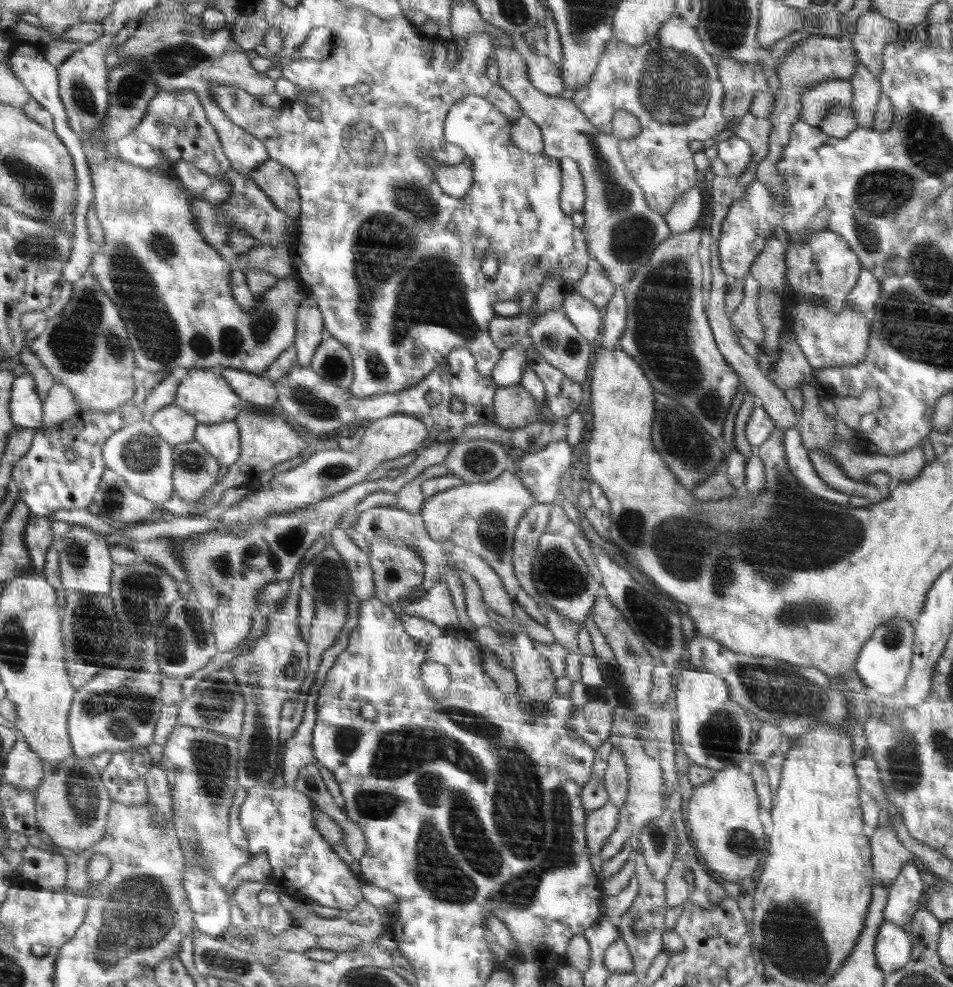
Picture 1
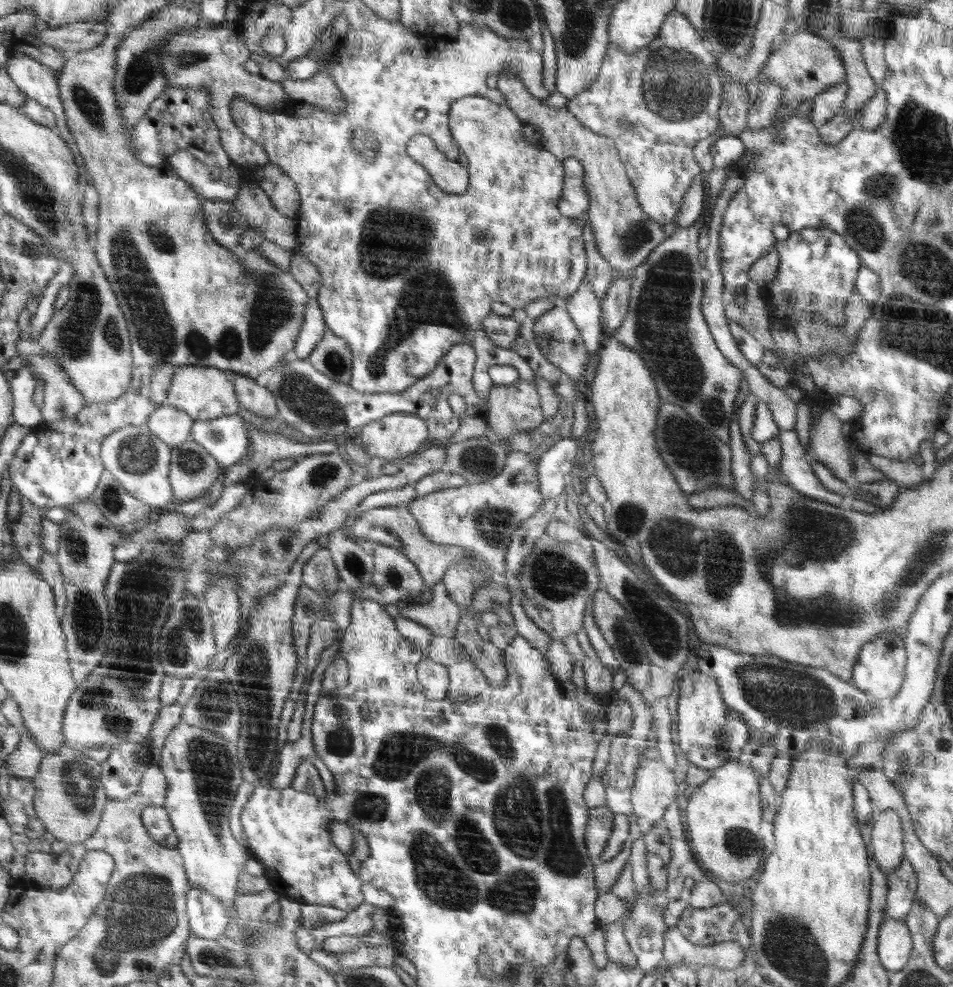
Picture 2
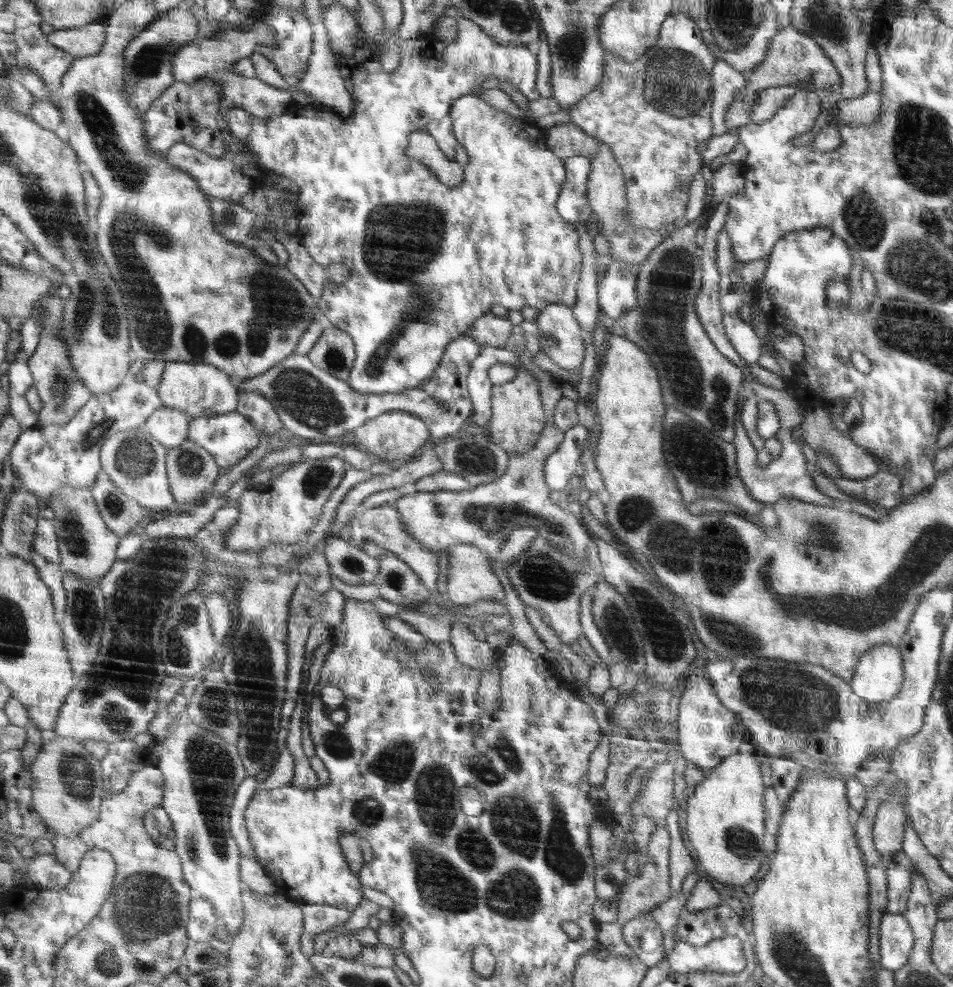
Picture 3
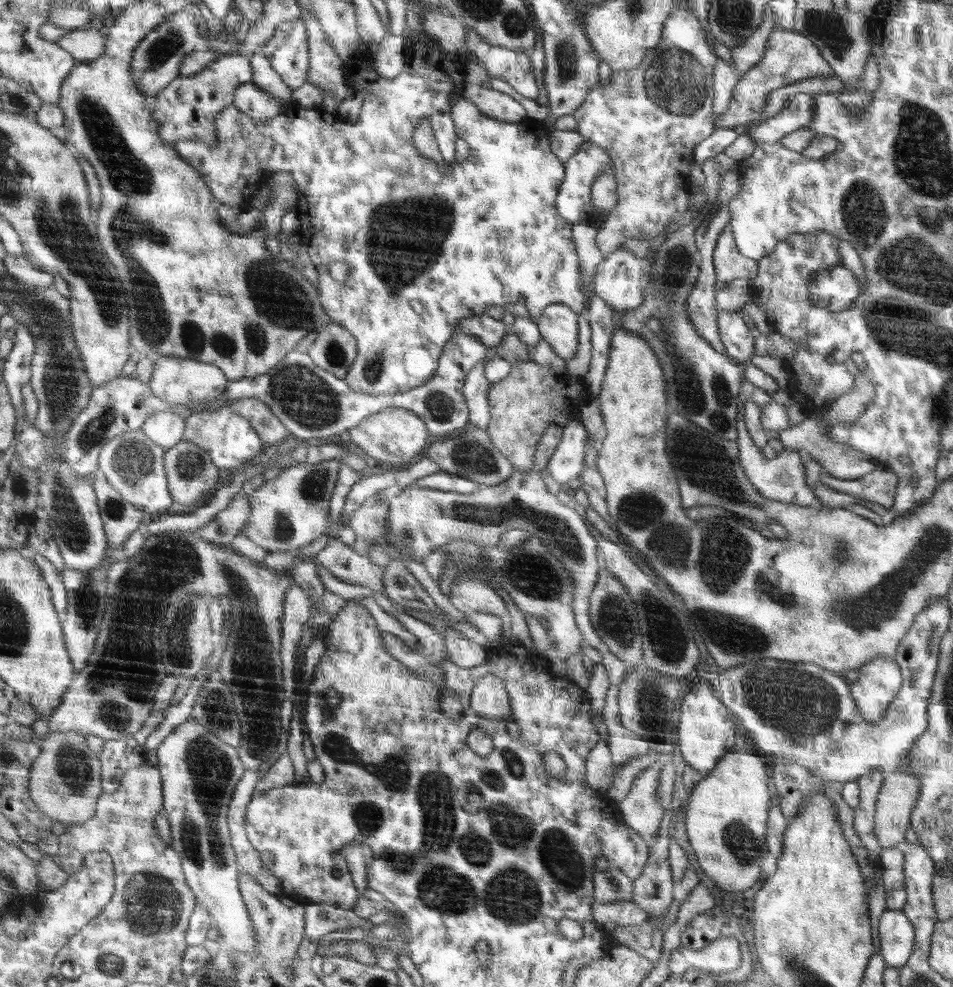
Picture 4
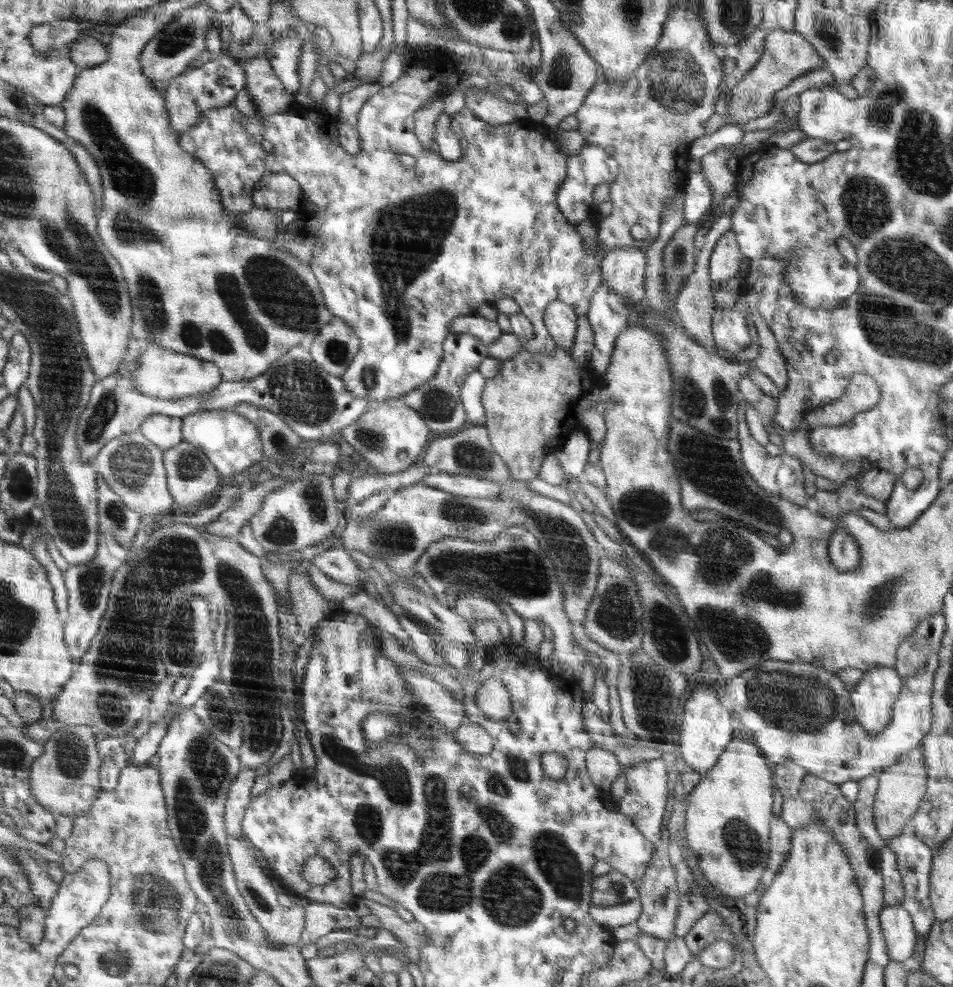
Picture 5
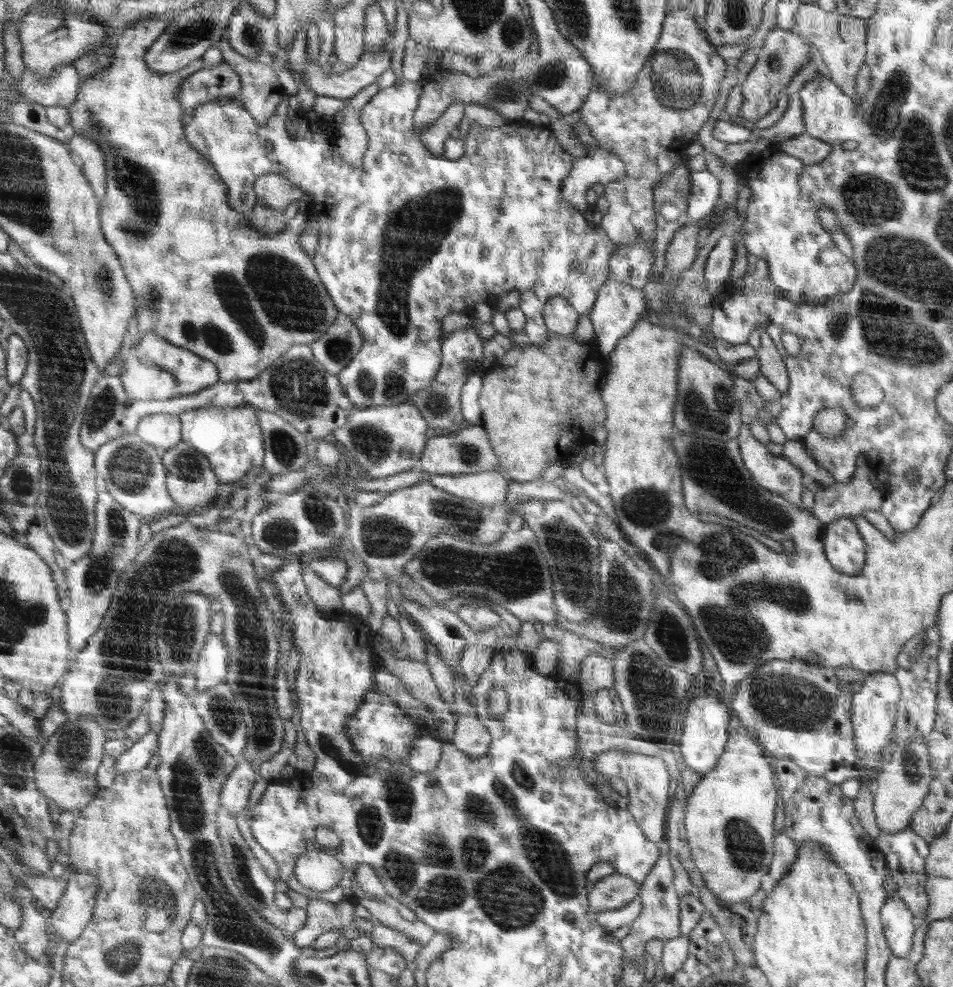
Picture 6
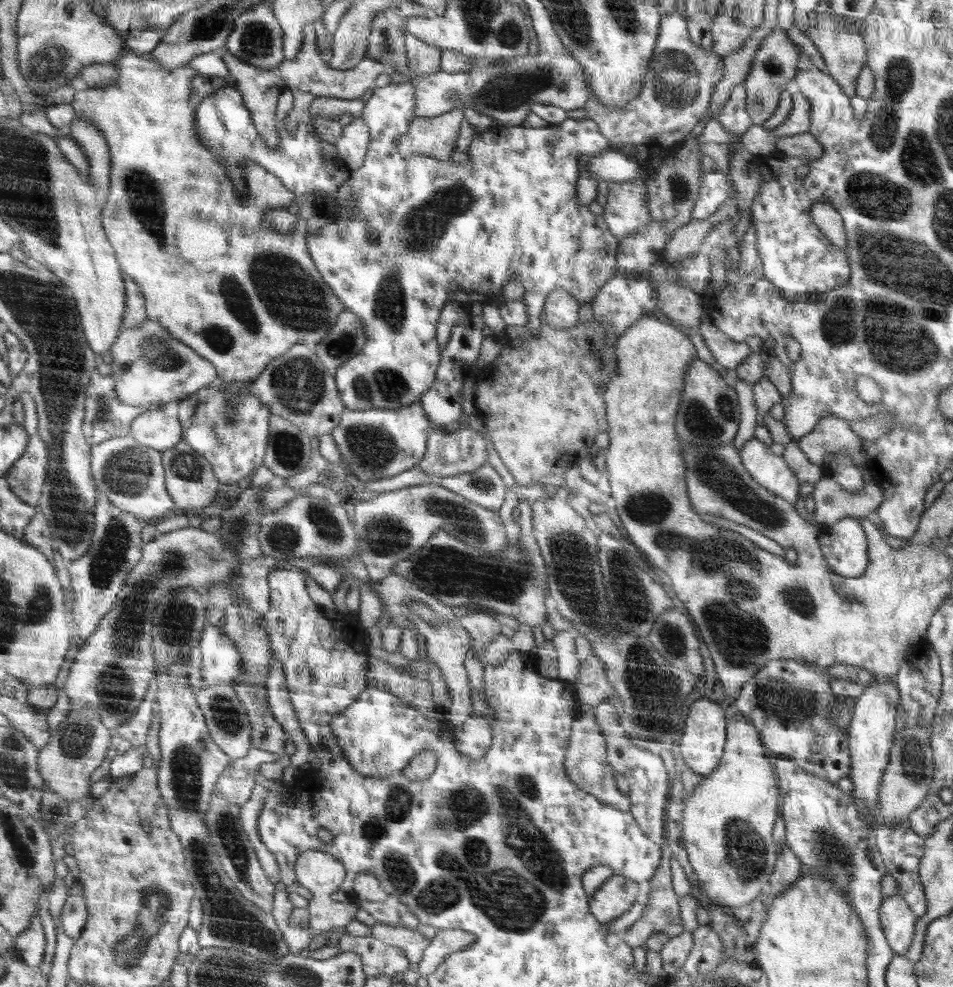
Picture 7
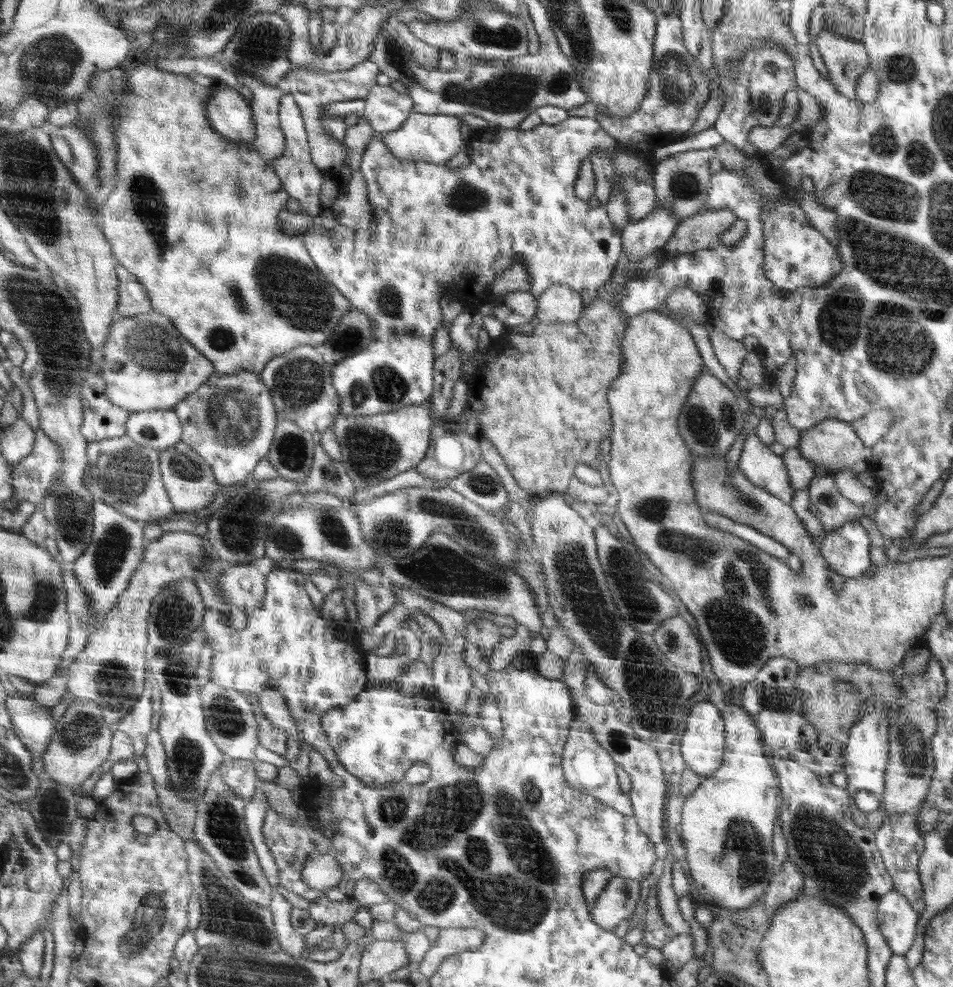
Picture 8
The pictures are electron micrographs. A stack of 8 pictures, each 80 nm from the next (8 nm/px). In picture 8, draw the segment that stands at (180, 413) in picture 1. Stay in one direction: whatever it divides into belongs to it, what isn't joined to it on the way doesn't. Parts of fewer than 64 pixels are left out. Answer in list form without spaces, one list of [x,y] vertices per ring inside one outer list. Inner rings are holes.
[[[171,409],[134,412],[128,418],[125,434],[145,447],[165,451],[181,442],[183,423]]]

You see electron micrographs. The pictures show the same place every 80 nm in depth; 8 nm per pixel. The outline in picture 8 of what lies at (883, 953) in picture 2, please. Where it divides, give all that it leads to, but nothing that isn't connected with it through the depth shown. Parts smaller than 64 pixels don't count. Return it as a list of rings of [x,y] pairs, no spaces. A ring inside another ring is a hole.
[[[889,891],[877,908],[880,932],[893,954],[904,954],[912,946],[919,919],[918,912],[902,894]]]

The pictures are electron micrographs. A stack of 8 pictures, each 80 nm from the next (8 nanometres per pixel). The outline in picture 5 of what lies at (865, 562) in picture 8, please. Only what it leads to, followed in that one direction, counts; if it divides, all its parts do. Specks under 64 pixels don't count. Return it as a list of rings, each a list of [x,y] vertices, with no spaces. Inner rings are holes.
[[[838,527],[834,532],[831,532],[828,555],[831,563],[842,572],[852,570],[861,563],[858,543],[849,534],[846,527]]]

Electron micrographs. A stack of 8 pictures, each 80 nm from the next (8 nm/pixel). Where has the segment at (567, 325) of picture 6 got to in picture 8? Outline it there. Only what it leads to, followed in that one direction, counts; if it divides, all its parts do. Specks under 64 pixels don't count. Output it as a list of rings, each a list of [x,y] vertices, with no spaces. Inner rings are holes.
[[[552,284],[538,298],[535,318],[542,323],[576,323],[583,312],[580,293],[564,284]]]

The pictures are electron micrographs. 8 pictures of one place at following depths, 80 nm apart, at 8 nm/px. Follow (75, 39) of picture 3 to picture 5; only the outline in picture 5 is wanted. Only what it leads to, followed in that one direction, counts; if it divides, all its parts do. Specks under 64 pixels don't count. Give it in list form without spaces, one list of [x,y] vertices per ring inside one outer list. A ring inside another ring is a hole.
[[[90,35],[80,36],[71,47],[68,47],[68,50],[68,55],[78,73],[81,70],[98,66],[108,58],[106,43],[90,37]]]

